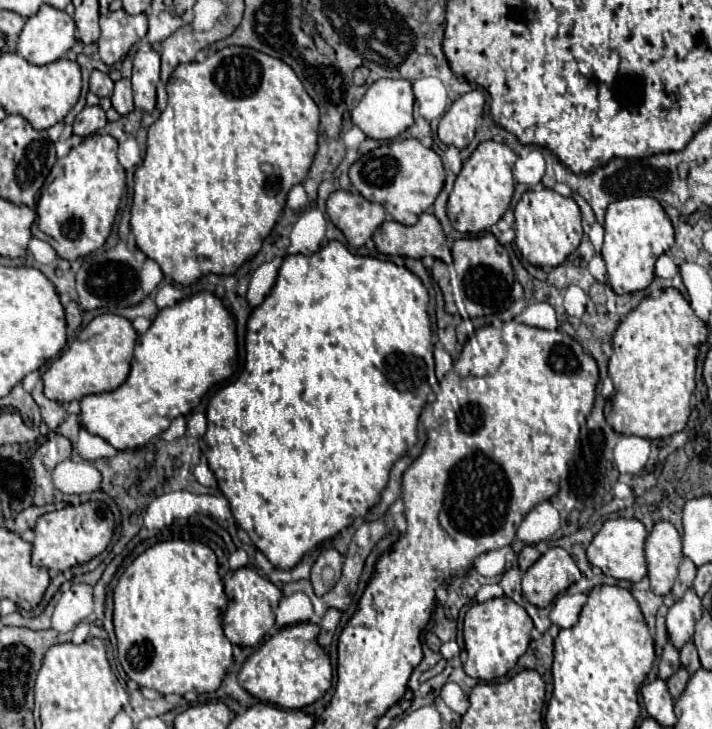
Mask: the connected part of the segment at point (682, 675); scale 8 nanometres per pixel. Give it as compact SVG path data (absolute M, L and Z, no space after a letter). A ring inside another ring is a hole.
M680 668L680 670L678 670L678 672L668 680L668 692L672 694L674 700L684 692L688 678L690 678L690 674L688 674L684 668Z

